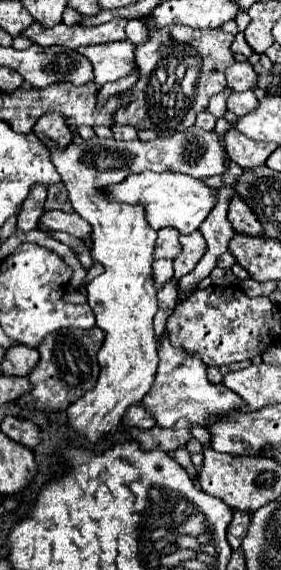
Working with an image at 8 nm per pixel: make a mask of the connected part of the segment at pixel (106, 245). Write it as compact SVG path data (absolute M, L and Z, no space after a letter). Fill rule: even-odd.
M196 125L190 131L156 137L154 141L92 137L81 144L71 143L64 151L52 143L48 143L48 149L52 153L52 163L68 189L74 211L94 227L92 259L100 261L106 269L86 285L88 305L96 315L96 327L100 327L106 335L104 345L98 351L100 377L92 391L66 409L68 425L86 441L96 443L106 435L116 433L126 409L140 403L150 391L158 367L158 347L152 329L152 317L158 309L156 289L152 283L152 263L158 235L146 221L144 205L106 201L104 189L146 169L156 173L184 173L196 179L224 175L228 169L228 153L214 129L200 131Z

